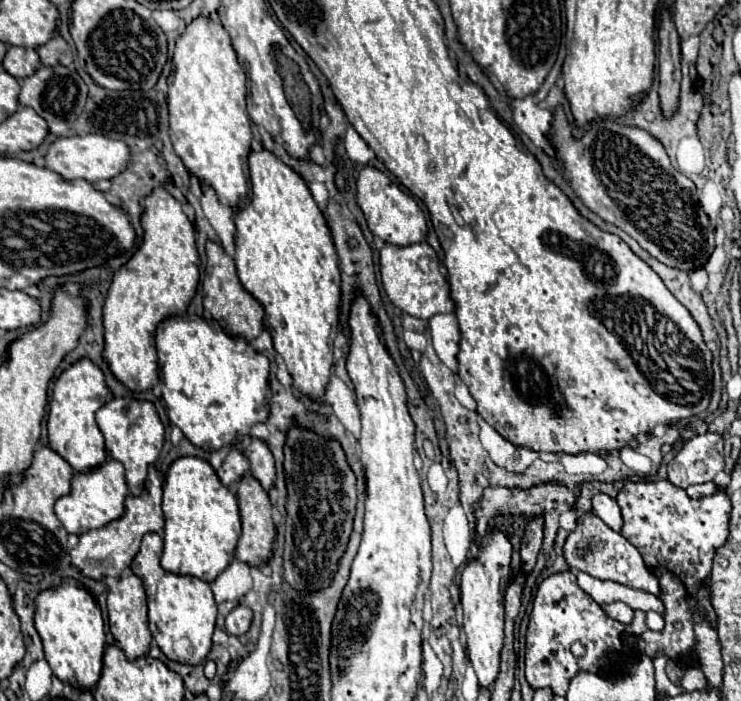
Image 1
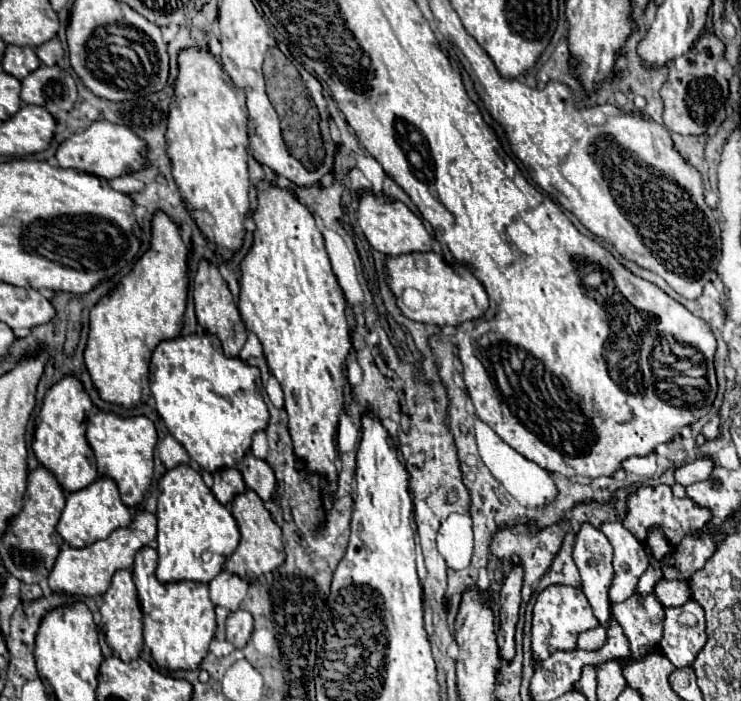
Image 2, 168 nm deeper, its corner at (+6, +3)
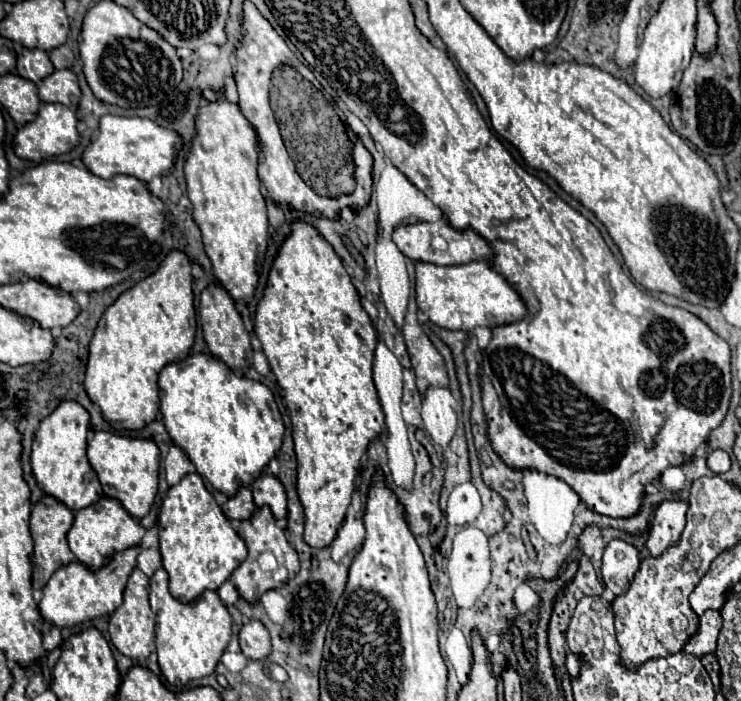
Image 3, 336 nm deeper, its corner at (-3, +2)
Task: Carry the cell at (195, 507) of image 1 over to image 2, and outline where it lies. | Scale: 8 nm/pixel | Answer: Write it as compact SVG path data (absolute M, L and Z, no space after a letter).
M177 465L175 469L165 471L159 481L157 501L157 579L161 583L209 583L223 571L223 563L235 551L239 537L233 515L215 499L193 467Z

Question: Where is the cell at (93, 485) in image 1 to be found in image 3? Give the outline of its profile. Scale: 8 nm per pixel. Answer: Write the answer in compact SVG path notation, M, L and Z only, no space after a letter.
M104 496L96 504L82 508L74 514L74 524L68 532L68 544L80 562L84 562L86 566L96 570L96 568L104 566L116 550L138 546L144 532L146 532L146 528L126 512L126 508L120 504L120 500Z

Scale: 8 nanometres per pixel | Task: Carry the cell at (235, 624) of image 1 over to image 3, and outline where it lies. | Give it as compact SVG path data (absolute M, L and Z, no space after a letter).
M248 620L240 630L240 650L250 660L262 660L270 654L270 636L260 620Z

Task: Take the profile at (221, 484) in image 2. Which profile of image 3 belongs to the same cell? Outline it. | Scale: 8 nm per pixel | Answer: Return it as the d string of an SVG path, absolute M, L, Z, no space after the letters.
M238 488L238 492L234 496L230 496L228 502L222 506L222 512L230 520L246 520L248 516L252 516L254 510L256 510L256 504L254 504L252 492L248 488Z

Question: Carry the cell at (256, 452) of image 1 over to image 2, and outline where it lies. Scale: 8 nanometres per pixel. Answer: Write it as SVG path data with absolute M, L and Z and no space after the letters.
M247 453L245 459L237 465L237 469L243 475L243 481L245 481L247 489L255 491L263 501L273 499L275 475L273 475L267 461L257 459L253 453Z

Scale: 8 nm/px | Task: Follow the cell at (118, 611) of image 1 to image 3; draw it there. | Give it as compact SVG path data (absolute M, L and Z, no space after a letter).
M138 568L132 570L126 590L124 590L124 602L120 608L116 608L116 612L110 614L110 640L112 644L130 660L134 662L142 662L148 658L150 652L154 652L154 624L156 624L156 614L152 612L150 604L148 604L148 576L142 574Z

